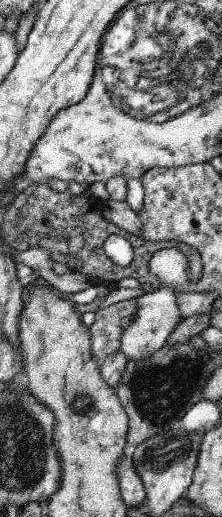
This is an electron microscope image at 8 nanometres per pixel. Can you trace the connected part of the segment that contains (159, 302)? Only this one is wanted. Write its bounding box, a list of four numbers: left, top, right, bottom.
[121,286,181,360]

